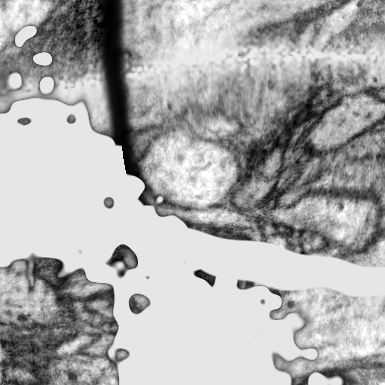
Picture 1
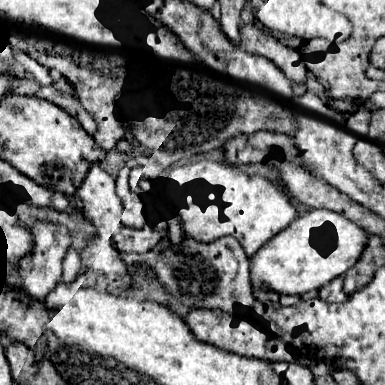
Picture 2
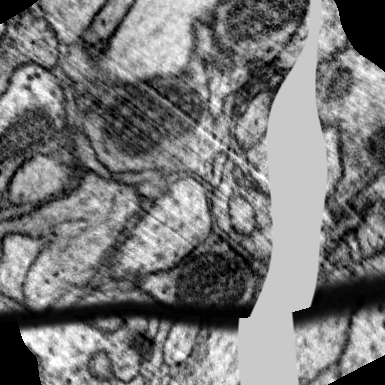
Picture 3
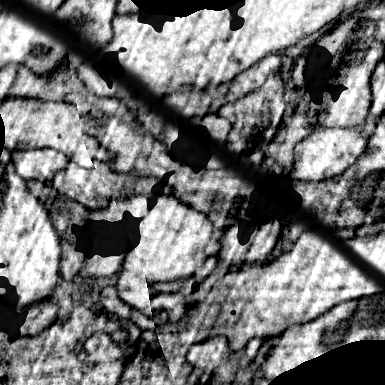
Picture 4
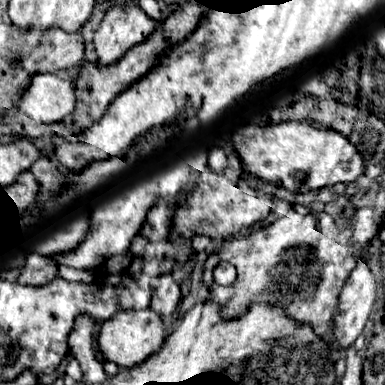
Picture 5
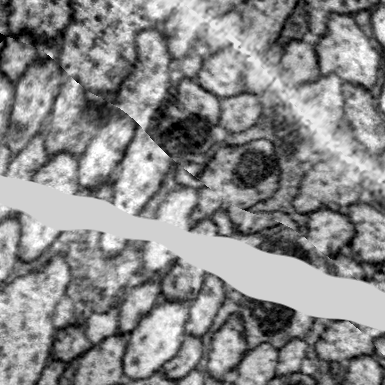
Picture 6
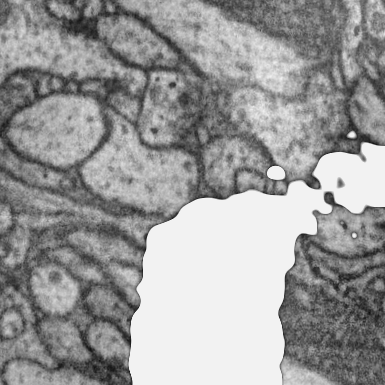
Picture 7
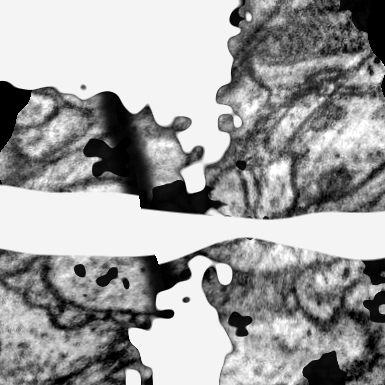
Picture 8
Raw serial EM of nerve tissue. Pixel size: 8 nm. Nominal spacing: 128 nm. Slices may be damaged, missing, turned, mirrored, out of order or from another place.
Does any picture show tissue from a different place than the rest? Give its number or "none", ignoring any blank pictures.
6

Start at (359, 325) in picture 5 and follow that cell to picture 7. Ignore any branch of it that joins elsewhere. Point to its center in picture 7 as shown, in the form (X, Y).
(371, 117)

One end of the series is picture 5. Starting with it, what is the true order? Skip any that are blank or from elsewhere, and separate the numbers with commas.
5, 7, 2, 8, 3, 1, 4

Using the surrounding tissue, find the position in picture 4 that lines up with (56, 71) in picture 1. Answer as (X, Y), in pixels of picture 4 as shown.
(65, 84)

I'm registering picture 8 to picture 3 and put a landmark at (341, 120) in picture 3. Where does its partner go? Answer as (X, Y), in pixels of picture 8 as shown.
(322, 142)

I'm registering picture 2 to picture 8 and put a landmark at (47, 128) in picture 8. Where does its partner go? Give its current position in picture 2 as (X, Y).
(364, 161)

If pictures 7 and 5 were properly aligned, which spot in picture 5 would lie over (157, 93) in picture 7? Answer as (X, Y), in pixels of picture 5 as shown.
(161, 281)

